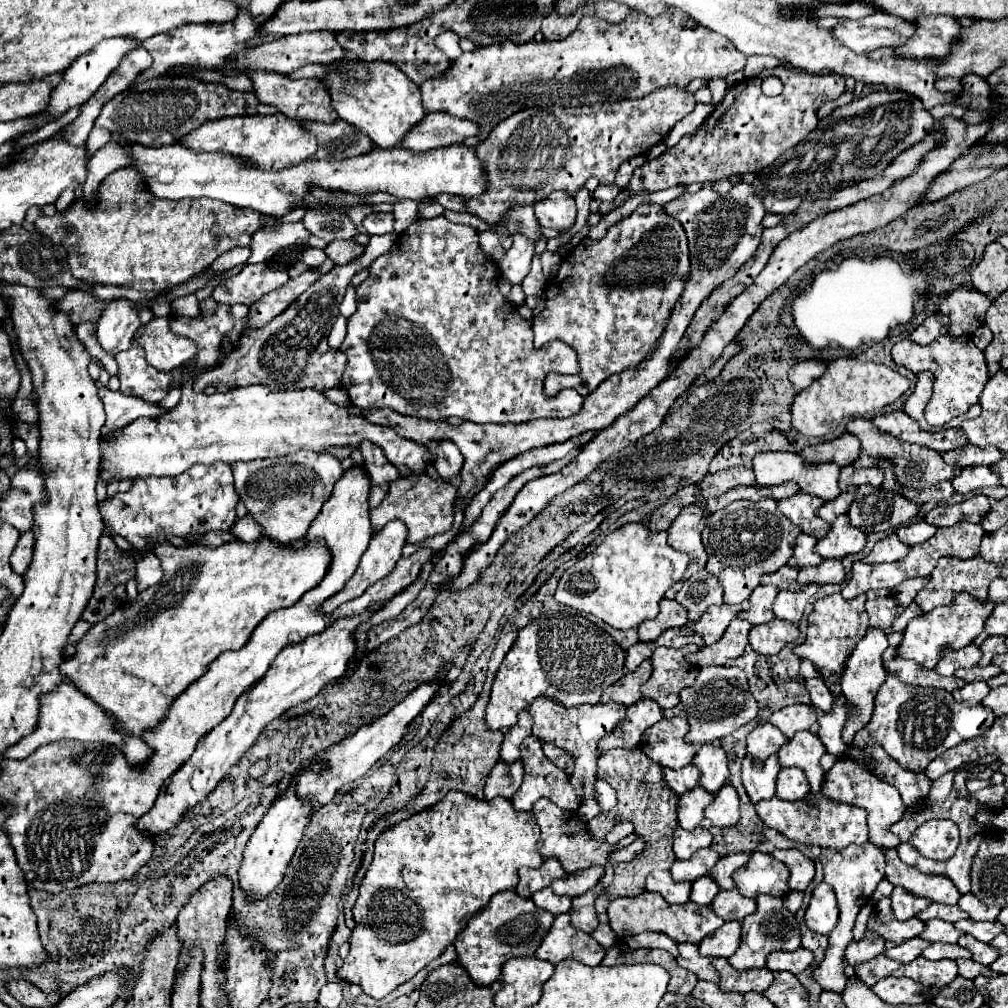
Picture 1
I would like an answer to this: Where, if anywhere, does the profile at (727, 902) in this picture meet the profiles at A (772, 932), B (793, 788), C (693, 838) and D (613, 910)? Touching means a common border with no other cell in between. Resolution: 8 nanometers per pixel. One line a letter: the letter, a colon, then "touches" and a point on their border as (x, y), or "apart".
A: touches (751, 912)
B: apart
C: apart
D: touches (716, 913)

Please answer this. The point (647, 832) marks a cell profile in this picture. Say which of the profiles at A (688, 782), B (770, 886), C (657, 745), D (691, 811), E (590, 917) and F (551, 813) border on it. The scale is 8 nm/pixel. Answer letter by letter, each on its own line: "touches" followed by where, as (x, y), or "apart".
A: touches (667, 784)
B: apart
C: touches (650, 757)
D: touches (676, 811)
E: touches (594, 902)
F: touches (597, 838)

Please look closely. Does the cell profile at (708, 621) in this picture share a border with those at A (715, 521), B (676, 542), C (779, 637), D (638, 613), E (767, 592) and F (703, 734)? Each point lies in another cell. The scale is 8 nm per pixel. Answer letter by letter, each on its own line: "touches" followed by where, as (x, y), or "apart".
A: touches (734, 604)
B: apart
C: apart
D: apart
E: touches (747, 608)
F: apart

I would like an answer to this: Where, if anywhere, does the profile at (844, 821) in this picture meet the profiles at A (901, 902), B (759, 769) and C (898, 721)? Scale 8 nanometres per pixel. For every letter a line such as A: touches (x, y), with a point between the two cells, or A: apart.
A: apart
B: touches (764, 799)
C: apart

